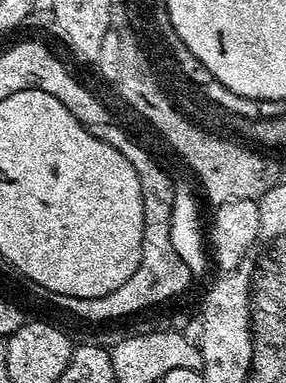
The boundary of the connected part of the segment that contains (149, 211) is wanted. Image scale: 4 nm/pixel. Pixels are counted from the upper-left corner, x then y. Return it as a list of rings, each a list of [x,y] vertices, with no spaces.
[[[128,151],[128,157],[136,168],[141,184],[141,192],[143,193],[143,251],[141,252],[141,260],[137,264],[137,268],[133,272],[133,276],[129,276],[129,280],[125,280],[125,284],[121,284],[121,288],[117,288],[119,294],[109,292],[109,298],[105,296],[97,296],[99,302],[88,302],[86,298],[69,298],[66,299],[65,305],[75,314],[80,314],[83,318],[88,318],[91,322],[111,322],[114,318],[127,318],[130,314],[135,314],[138,310],[147,310],[150,306],[155,306],[158,302],[167,302],[170,298],[175,298],[190,282],[193,282],[192,274],[185,266],[181,257],[177,256],[176,249],[172,243],[172,213],[171,207],[171,186],[168,186],[167,178],[159,173],[155,163],[143,154]]]

